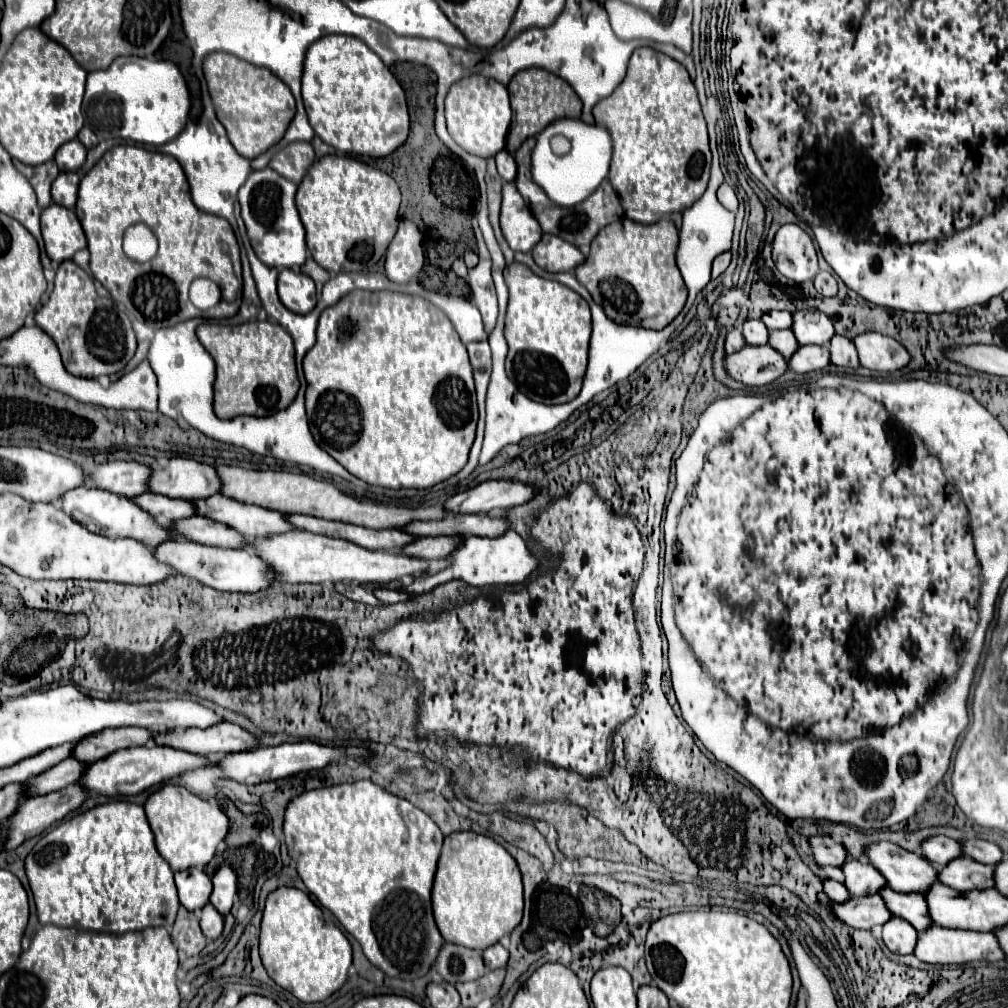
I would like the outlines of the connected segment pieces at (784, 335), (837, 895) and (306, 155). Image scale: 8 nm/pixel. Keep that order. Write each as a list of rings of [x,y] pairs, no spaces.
[[[771,330],[769,332],[769,346],[775,348],[783,356],[791,356],[791,352],[795,352],[795,348],[799,344],[797,344],[791,330]]]
[[[823,878],[823,892],[825,892],[833,902],[849,900],[849,892],[847,892],[847,888],[843,888],[841,882],[831,880],[831,878]]]
[[[291,142],[271,158],[269,166],[287,180],[299,184],[301,176],[307,172],[313,160],[315,160],[315,152],[309,142]]]

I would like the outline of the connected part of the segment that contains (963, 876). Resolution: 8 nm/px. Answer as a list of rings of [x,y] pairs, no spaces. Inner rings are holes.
[[[959,856],[939,870],[937,880],[959,892],[983,890],[993,886],[993,866],[985,866],[967,856]]]

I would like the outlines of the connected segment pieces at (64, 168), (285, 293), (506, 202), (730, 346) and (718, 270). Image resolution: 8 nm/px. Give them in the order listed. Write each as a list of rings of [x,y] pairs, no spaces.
[[[71,140],[59,148],[59,152],[55,154],[55,162],[59,166],[59,172],[75,172],[83,166],[85,156],[85,146],[79,140]]]
[[[283,268],[277,278],[277,288],[279,288],[279,298],[281,302],[295,314],[307,314],[315,306],[315,284],[313,280],[295,270]]]
[[[511,182],[503,184],[501,194],[501,230],[507,244],[513,252],[531,252],[543,236],[539,222],[533,218],[525,200]]]
[[[733,328],[733,330],[727,334],[727,338],[725,338],[725,352],[727,352],[727,354],[737,352],[741,346],[743,346],[741,330],[739,330],[739,328]]]
[[[723,252],[723,254],[719,254],[719,256],[713,260],[711,276],[713,276],[713,278],[717,278],[719,274],[723,274],[723,272],[725,272],[725,268],[729,266],[729,262],[731,262],[731,252]]]

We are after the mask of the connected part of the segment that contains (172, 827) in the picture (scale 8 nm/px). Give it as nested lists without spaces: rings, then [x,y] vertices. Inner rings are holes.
[[[165,784],[155,790],[145,802],[145,814],[155,834],[159,854],[169,862],[171,870],[183,870],[191,866],[203,868],[215,854],[217,844],[229,830],[227,816],[207,800],[191,794],[187,788],[177,784]]]

